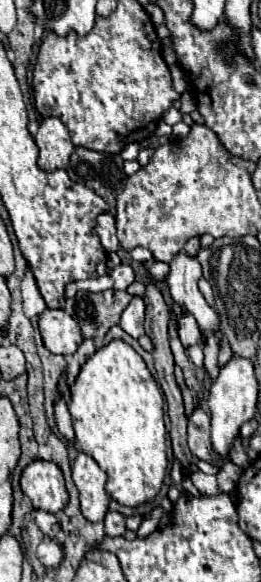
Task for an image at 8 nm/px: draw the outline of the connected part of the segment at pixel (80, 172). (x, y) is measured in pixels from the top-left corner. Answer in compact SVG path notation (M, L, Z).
M77 146L71 154L67 174L73 182L91 188L107 204L109 212L115 212L115 198L123 192L127 174L123 172L123 158L119 154L107 154Z

